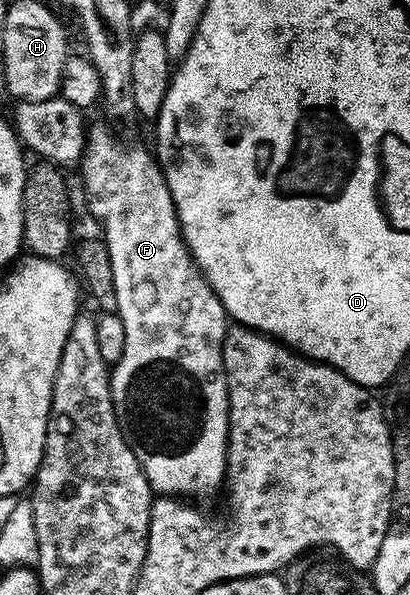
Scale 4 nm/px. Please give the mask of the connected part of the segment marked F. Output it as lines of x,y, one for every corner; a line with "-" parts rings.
105,125
88,126
79,172
85,193
89,196
89,209
101,224
100,232
111,255
116,316
125,329
121,360
112,366
109,379
113,410
154,494
180,495
205,501
222,492
225,483
229,384
225,378
221,344
225,338
227,314
185,246
171,191
154,154
150,150
148,153
141,145
120,141
108,129
110,126

